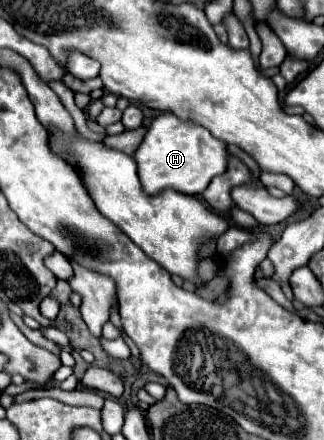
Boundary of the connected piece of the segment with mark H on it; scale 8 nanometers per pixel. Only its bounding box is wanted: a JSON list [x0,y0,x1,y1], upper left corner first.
[135,112,231,194]

